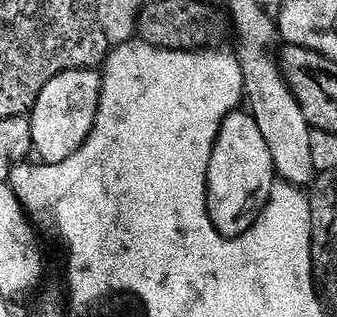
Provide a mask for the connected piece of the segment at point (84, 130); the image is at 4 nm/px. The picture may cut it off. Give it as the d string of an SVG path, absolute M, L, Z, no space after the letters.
M93 69L65 71L45 86L31 112L33 151L42 164L67 161L81 148L93 128L100 99L101 75Z

